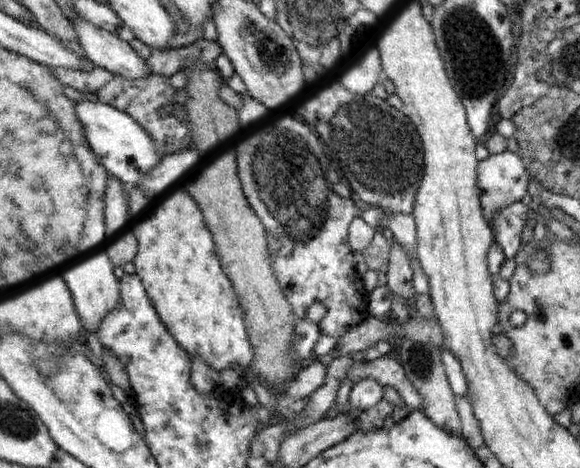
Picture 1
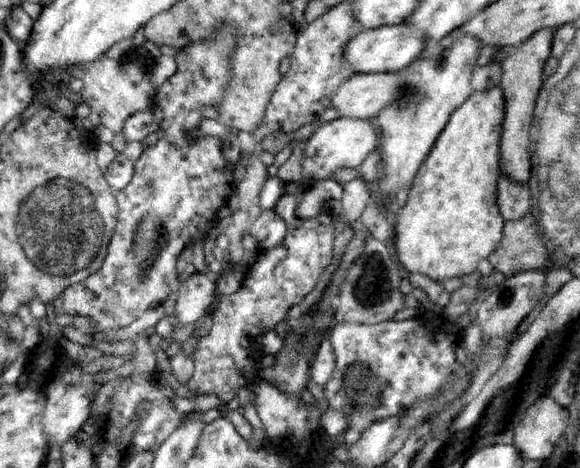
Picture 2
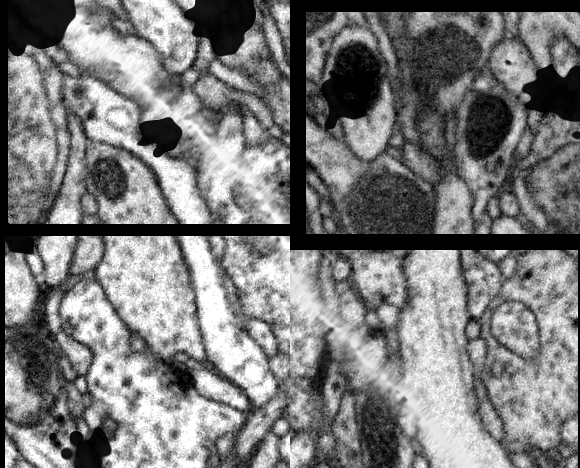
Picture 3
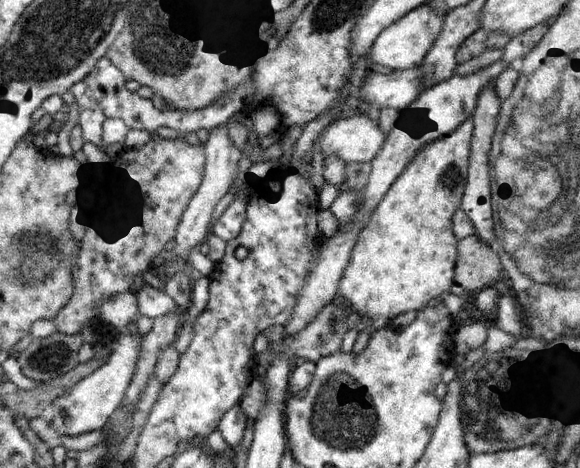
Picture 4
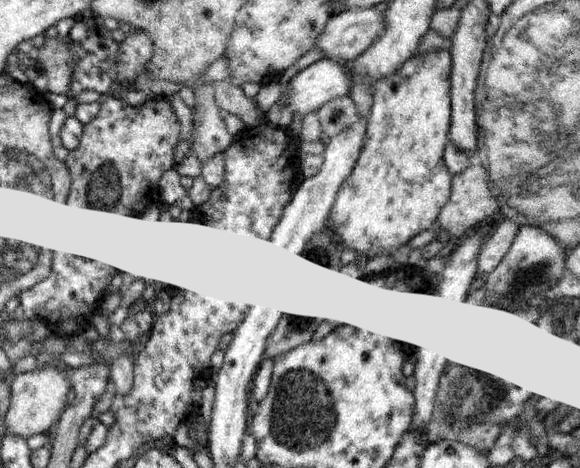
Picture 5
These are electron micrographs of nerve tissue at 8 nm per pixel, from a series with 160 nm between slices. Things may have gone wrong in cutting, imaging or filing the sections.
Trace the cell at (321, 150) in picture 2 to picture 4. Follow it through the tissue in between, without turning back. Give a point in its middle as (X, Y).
(357, 139)

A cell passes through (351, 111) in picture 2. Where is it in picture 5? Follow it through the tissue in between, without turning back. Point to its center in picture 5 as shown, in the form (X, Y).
(353, 32)

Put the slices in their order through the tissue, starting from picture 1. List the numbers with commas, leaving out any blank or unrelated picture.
1, 3, 4, 5, 2

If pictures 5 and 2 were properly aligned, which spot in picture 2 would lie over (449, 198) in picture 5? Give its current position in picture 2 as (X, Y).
(496, 246)

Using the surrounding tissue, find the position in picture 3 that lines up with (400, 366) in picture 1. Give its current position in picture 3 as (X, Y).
(344, 394)

